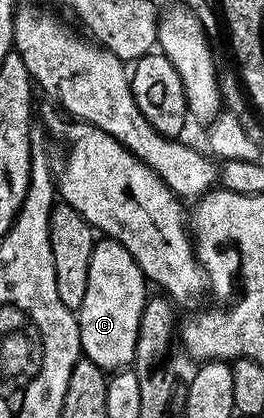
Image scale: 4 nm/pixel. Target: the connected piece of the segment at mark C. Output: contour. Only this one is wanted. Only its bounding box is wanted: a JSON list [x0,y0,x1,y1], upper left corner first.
[77,237,145,372]

